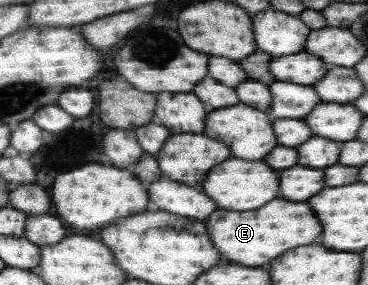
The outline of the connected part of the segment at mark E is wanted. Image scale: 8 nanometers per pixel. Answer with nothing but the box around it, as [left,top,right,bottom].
[207,199,321,267]

